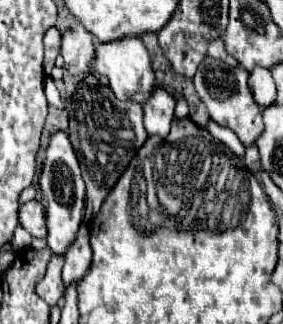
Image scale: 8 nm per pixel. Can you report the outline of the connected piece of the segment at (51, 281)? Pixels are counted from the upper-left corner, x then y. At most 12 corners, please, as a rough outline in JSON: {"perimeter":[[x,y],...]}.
{"perimeter":[[52,255],[36,293],[54,307],[64,295],[62,255]]}

